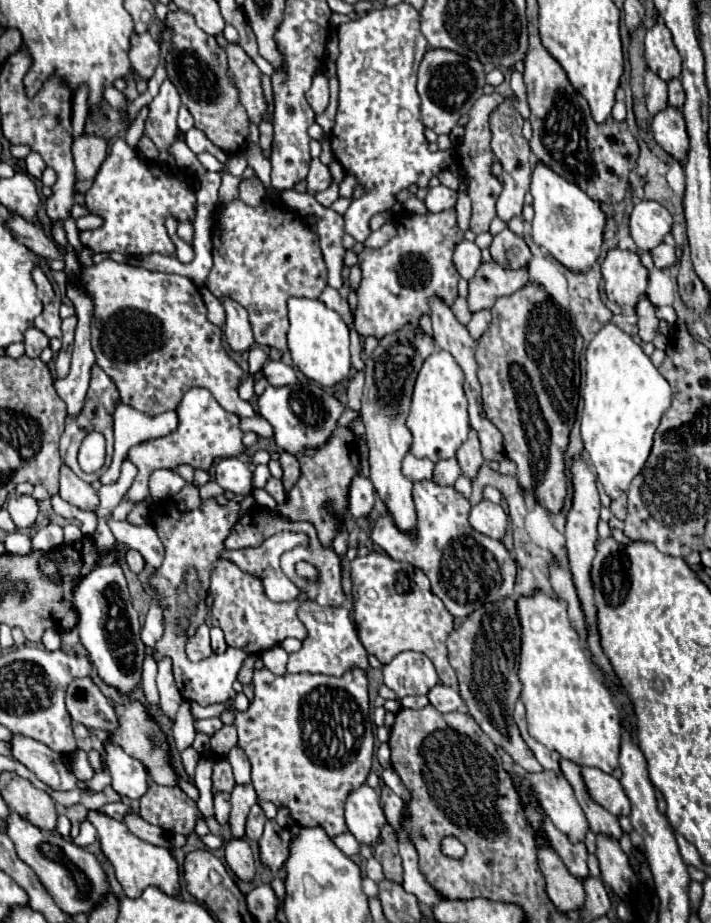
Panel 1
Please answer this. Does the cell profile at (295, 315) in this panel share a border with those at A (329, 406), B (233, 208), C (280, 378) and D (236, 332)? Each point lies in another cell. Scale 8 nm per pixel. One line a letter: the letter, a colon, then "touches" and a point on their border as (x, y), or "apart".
A: touches (319, 384)
B: touches (288, 315)
C: touches (292, 365)
D: apart

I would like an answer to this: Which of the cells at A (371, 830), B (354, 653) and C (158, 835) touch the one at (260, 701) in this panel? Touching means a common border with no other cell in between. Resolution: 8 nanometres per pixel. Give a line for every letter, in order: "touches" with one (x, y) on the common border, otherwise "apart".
A: touches (345, 802)
B: touches (328, 674)
C: apart

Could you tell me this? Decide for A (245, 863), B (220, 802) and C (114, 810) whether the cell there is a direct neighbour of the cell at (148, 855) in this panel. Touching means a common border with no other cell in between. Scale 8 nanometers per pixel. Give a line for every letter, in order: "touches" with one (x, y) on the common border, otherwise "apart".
A: apart
B: apart
C: touches (110, 816)

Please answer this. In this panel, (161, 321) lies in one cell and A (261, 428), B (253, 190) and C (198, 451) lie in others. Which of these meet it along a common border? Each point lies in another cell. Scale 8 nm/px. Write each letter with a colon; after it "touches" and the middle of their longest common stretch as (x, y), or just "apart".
A: touches (249, 416)
B: apart
C: touches (213, 397)

